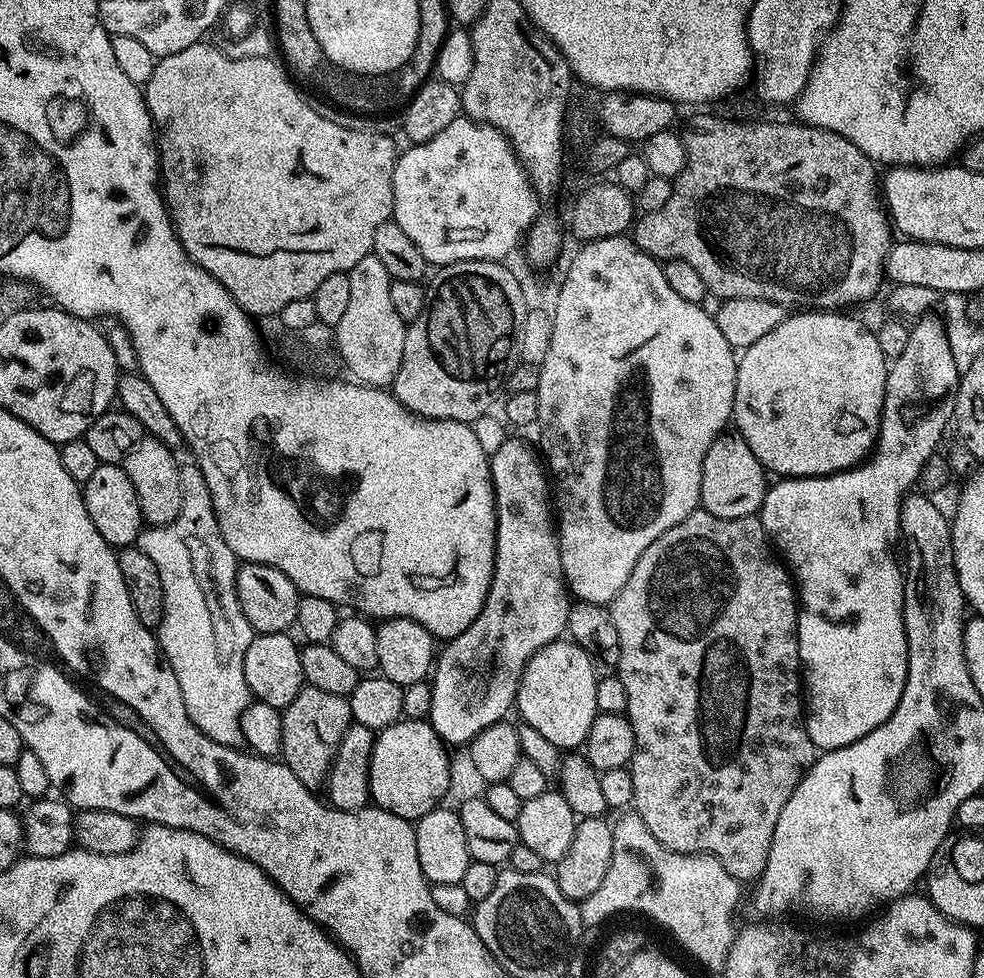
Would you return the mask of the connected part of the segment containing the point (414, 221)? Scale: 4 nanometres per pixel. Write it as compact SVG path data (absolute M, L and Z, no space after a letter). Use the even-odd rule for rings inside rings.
M461 116L434 138L412 144L401 151L394 166L394 221L406 232L429 265L443 266L458 261L503 261L518 248L534 222L534 193L510 143L495 129Z

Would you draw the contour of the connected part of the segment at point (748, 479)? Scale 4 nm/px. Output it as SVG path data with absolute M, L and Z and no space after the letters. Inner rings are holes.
M728 435L717 436L704 456L704 469L700 479L700 504L703 511L727 520L756 516L764 504L766 469L750 450L743 436Z

